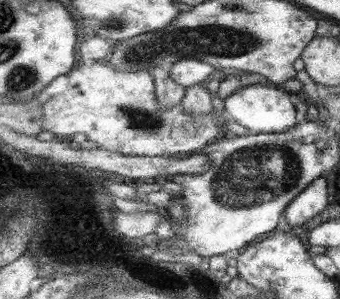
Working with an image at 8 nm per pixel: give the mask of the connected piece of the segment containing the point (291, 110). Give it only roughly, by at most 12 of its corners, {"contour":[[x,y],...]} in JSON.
{"contour":[[263,84],[224,100],[225,114],[252,133],[299,123],[289,91]]}

